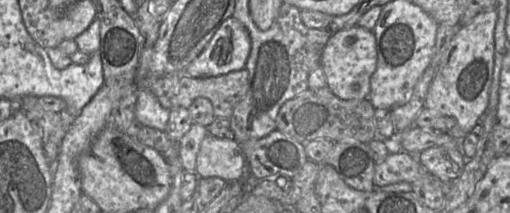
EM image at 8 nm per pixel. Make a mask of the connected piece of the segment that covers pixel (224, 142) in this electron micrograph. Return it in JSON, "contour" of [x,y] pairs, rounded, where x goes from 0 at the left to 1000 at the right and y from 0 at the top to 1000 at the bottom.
{"contour":[[[408,629],[392,681],[382,817],[390,836],[429,831],[445,854],[473,850],[488,812],[469,667]]]}

